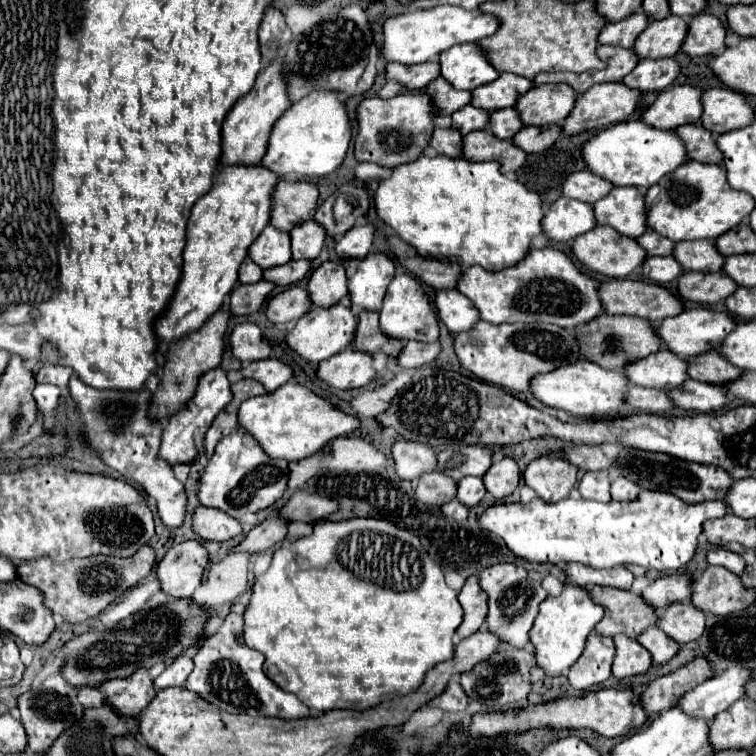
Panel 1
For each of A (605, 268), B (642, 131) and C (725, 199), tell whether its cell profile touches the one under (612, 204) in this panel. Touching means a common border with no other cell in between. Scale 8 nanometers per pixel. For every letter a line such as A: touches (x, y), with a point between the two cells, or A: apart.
A: touches (616, 231)
B: touches (631, 186)
C: touches (645, 211)

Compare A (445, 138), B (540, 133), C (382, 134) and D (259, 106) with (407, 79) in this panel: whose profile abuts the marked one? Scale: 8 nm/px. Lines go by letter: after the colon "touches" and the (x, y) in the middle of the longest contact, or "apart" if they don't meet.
A: apart
B: apart
C: touches (413, 91)
D: apart

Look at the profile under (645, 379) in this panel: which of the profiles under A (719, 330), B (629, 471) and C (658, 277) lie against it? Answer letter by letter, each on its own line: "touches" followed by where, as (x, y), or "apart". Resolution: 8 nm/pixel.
A: touches (673, 353)
B: apart
C: apart

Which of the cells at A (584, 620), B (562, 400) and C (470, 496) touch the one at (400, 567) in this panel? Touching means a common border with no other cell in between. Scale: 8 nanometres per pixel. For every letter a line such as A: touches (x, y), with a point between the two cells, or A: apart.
A: apart
B: apart
C: apart

